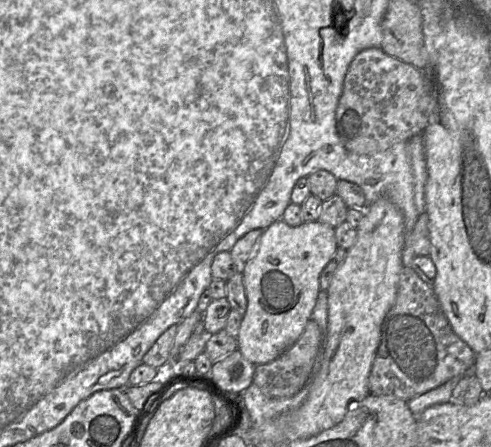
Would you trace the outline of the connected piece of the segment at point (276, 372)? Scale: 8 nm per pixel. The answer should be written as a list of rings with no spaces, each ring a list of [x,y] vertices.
[[[310,319],[299,339],[285,352],[270,363],[255,366],[252,384],[269,398],[289,398],[297,394],[309,381],[321,349],[321,330],[315,321]]]

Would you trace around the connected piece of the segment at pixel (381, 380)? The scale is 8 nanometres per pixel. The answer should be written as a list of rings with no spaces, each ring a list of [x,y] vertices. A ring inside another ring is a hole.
[[[404,266],[399,278],[395,303],[387,312],[381,326],[380,342],[368,379],[370,394],[394,396],[408,401],[464,373],[475,363],[475,355],[453,331],[432,286],[424,282],[413,268]]]

